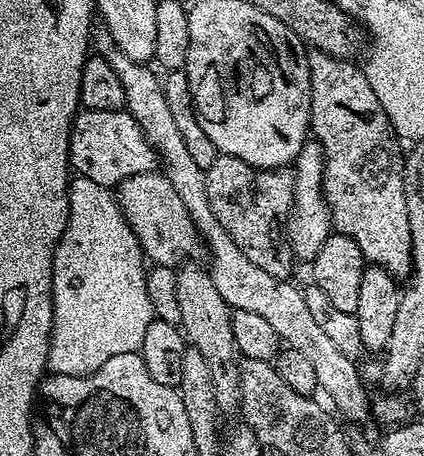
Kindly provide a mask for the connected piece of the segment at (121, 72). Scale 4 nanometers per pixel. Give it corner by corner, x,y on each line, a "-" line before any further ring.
101,31
98,37
96,34
95,49
100,56
107,59
107,63
111,63
111,67
115,67
115,75
119,75
119,81
123,83
125,109
135,119
135,123
139,123
147,143
157,152
157,160
165,178
169,180
171,187
175,187
183,207
187,207
187,215
191,215
191,223
195,223
197,235
207,253
209,249
207,269
215,283
215,291
223,295
230,309
255,311
255,315
263,315
263,319
267,319
267,323
275,327
288,348
303,351
303,355
307,355
307,359
315,367
315,379
320,392
325,392
333,400
334,410
337,408
349,421
367,420
369,413
371,417
371,401
369,405
365,385
361,382
361,373
357,370
358,362
343,355
343,351
339,351
339,347
335,347
335,343
327,339
326,333
319,328
319,323
315,323
310,309
307,308
304,292
300,288
296,289
289,281
280,281
276,272
255,267
255,263
251,263
251,259
247,259
247,255
243,255
243,251
235,247
223,223
215,219
215,211
211,211
211,199
207,199
205,170
199,167
199,163
193,162
187,147
183,147
183,135
179,135
179,126
171,115
171,107
167,107
167,99
161,86
162,78
156,77
149,70
148,64
129,59
117,48
108,32

